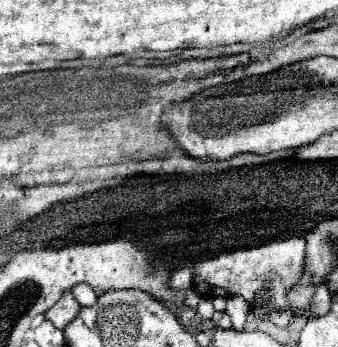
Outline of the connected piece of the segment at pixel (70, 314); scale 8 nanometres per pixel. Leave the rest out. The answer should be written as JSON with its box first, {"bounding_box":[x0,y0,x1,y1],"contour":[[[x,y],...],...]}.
{"bounding_box":[45,292,81,330],"contour":[[[69,292],[67,296],[63,296],[63,298],[45,314],[45,318],[51,320],[59,330],[65,330],[65,326],[77,318],[79,310],[81,310],[79,302],[77,302],[77,300],[73,298],[73,294]]]}

